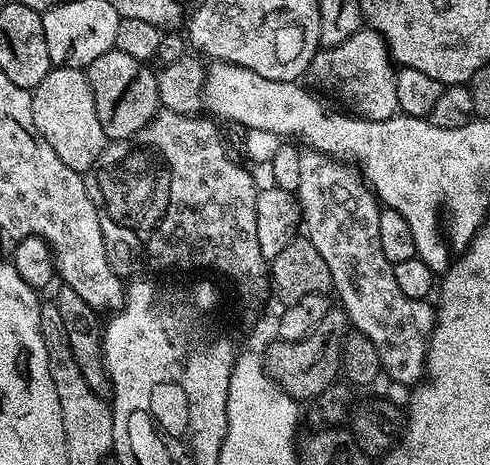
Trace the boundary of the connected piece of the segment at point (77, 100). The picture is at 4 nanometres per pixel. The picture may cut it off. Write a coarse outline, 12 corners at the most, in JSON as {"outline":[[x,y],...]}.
{"outline":[[54,67],[32,90],[48,147],[80,174],[108,144],[90,81]]}

